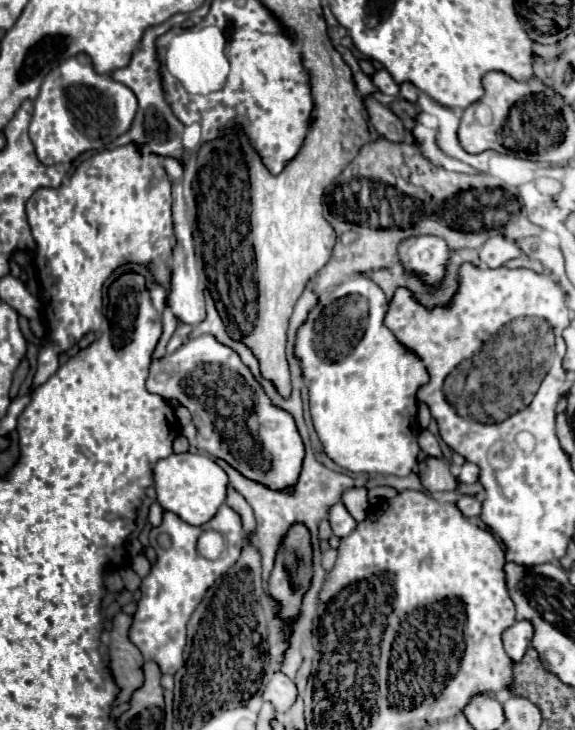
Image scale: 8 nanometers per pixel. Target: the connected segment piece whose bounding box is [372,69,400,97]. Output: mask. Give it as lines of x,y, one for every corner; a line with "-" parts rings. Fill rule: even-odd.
386,69
378,71
378,73
372,77
372,83
374,83
382,93
392,95
392,97
398,97
400,87
398,87
398,83
392,79
392,75
390,75

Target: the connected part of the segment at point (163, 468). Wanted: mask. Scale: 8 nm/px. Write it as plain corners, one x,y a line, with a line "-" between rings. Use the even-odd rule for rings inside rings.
172,453
170,457
160,459
154,465
154,481
158,503
190,525
208,523
224,503
228,491
228,475
214,463
214,459
202,453

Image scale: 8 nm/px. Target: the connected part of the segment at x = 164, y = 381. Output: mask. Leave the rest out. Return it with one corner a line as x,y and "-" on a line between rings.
214,335
190,339
172,355
152,361
146,387
150,393
158,393
166,399
178,399
186,409
190,409
196,425
206,421
210,457
224,459
244,477
258,481
272,491
284,491
298,483
304,443
294,417
270,401
262,385
242,363
240,355
222,345

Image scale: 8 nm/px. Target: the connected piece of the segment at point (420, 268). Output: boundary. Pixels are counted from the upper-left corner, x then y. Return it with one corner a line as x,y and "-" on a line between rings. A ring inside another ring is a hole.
436,235
408,237
398,245
398,259
406,273
420,275
424,283
440,287
446,277
452,249

